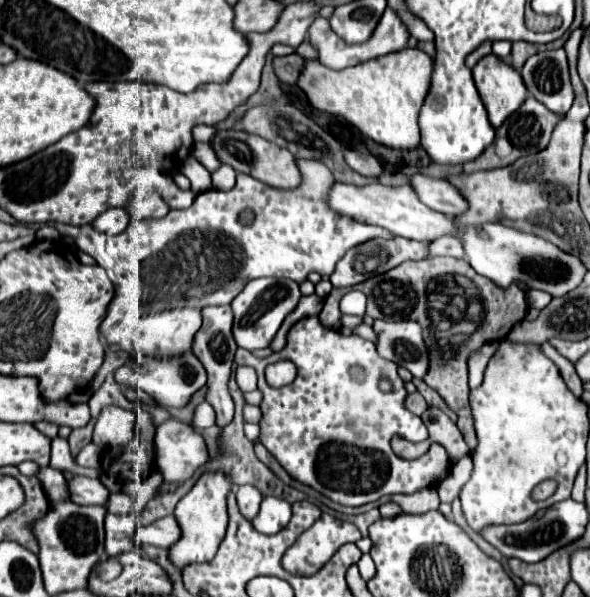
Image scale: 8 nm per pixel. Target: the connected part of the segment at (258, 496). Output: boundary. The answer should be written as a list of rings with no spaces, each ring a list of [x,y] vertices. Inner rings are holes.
[[[245,484],[237,488],[237,504],[243,516],[247,516],[247,520],[253,520],[259,514],[259,506],[263,502],[263,492],[259,492],[259,488]]]

